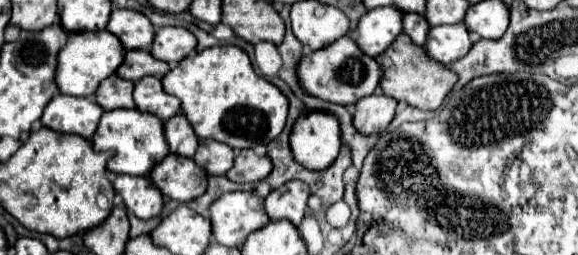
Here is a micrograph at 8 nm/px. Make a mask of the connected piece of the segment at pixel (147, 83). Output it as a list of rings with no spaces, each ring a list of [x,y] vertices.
[[[143,77],[135,83],[133,89],[135,107],[143,113],[153,113],[159,119],[169,119],[179,113],[181,103],[177,97],[167,95],[157,77]]]

